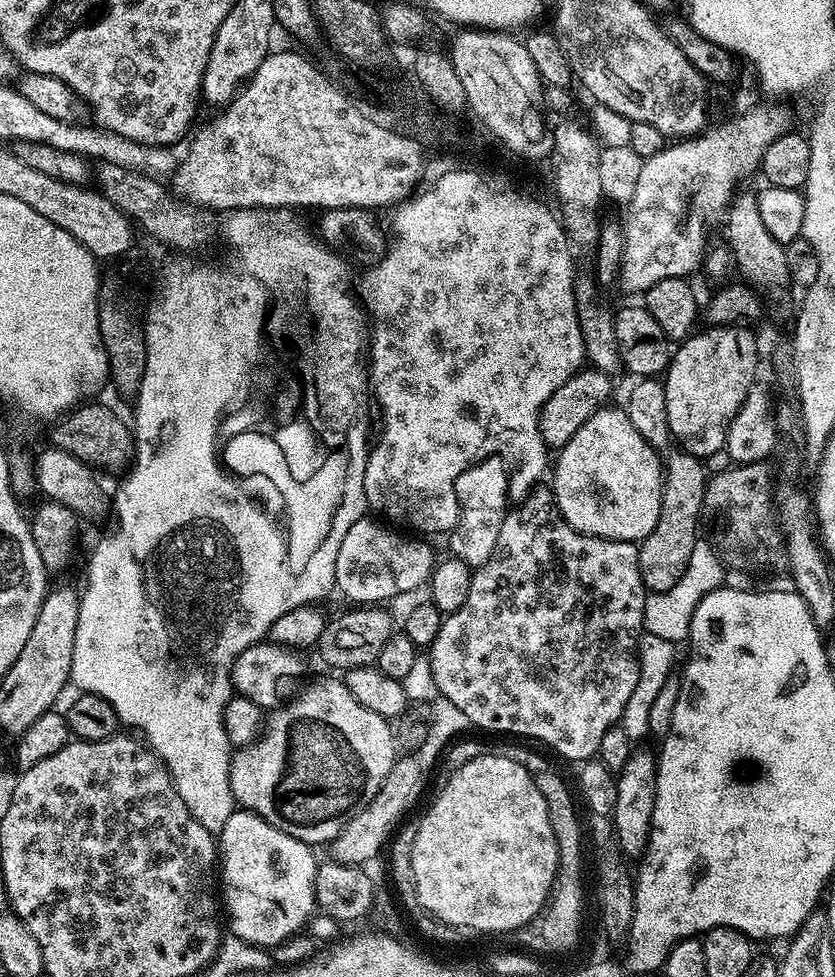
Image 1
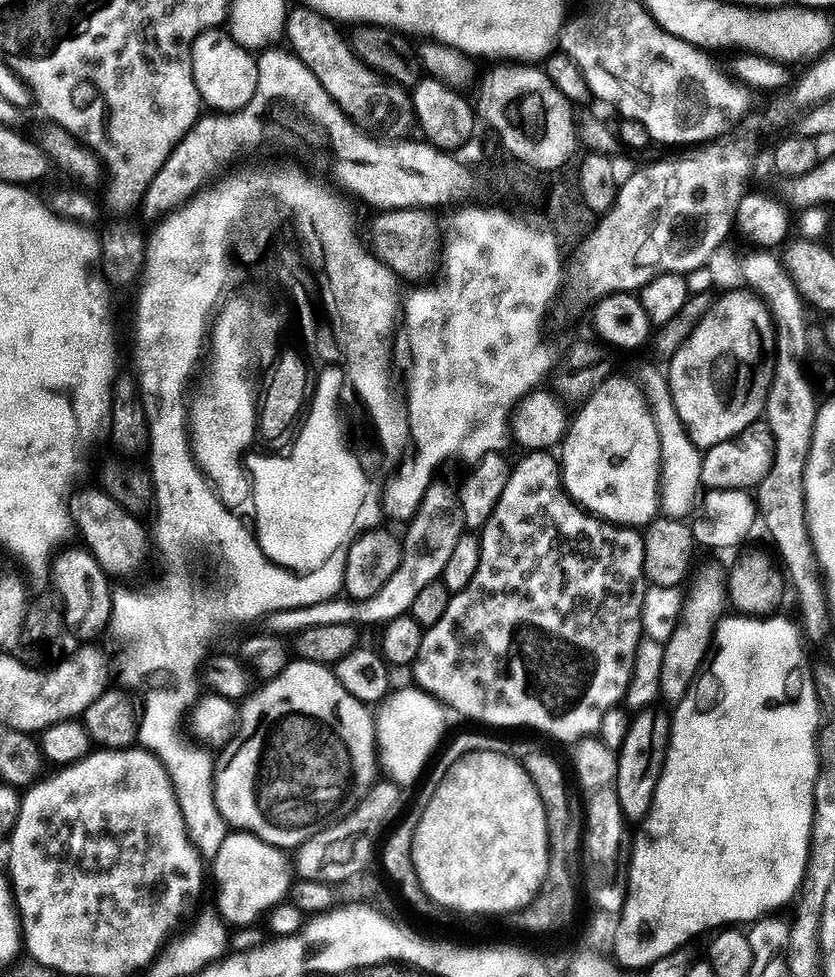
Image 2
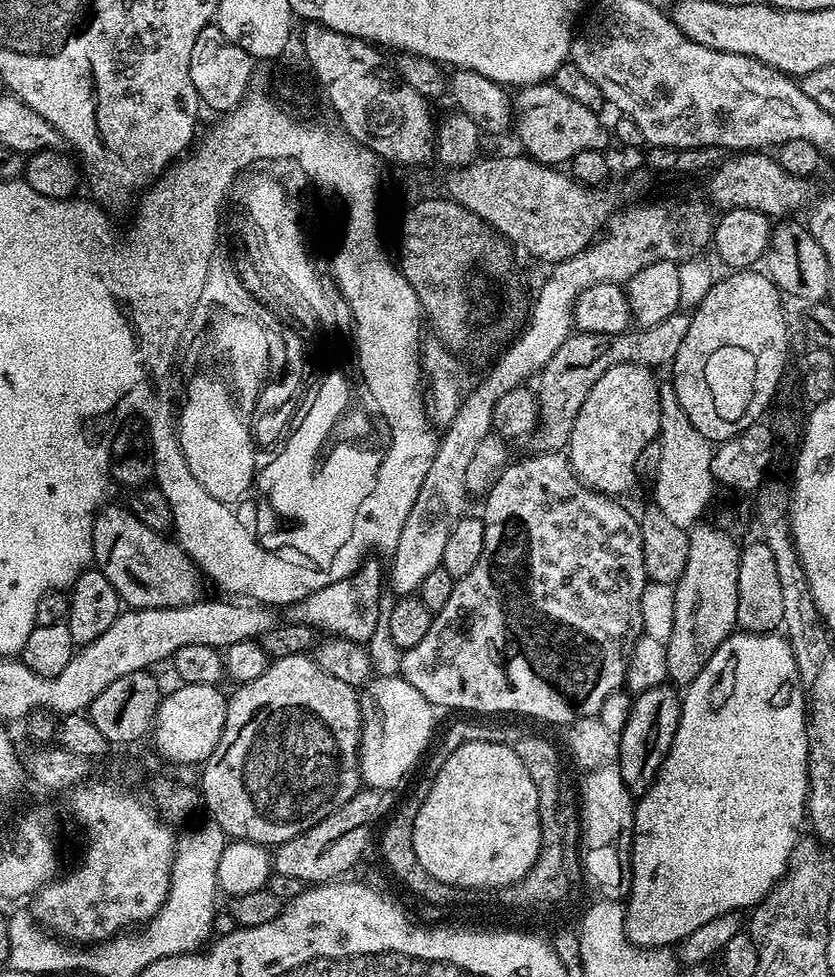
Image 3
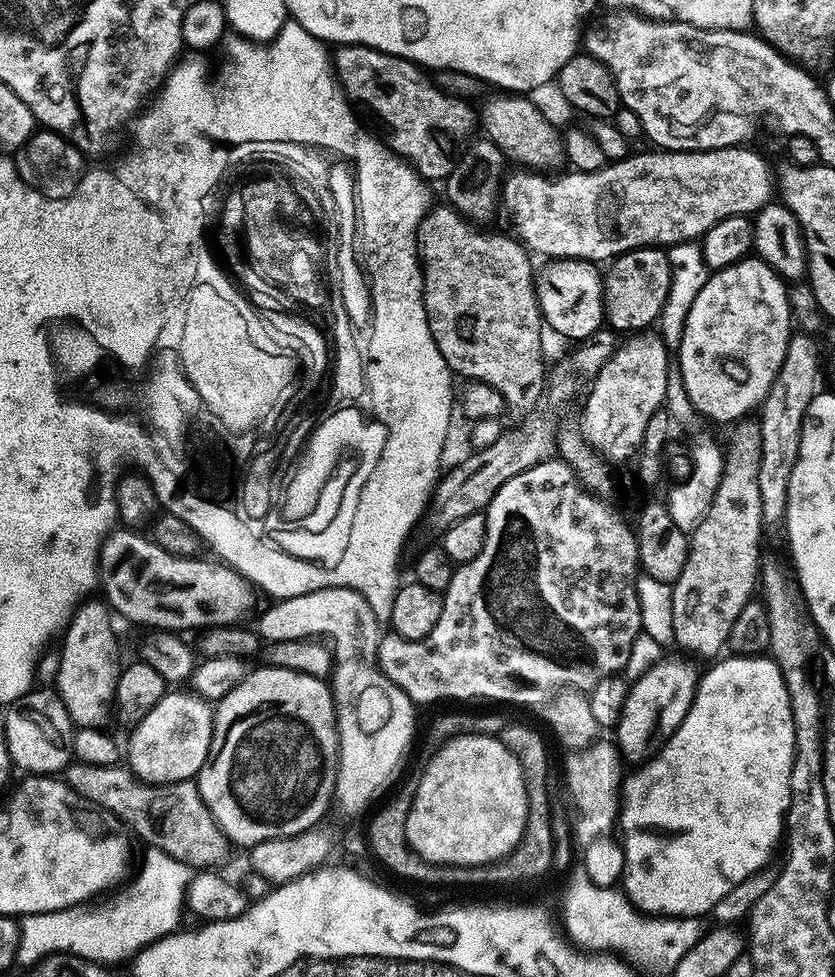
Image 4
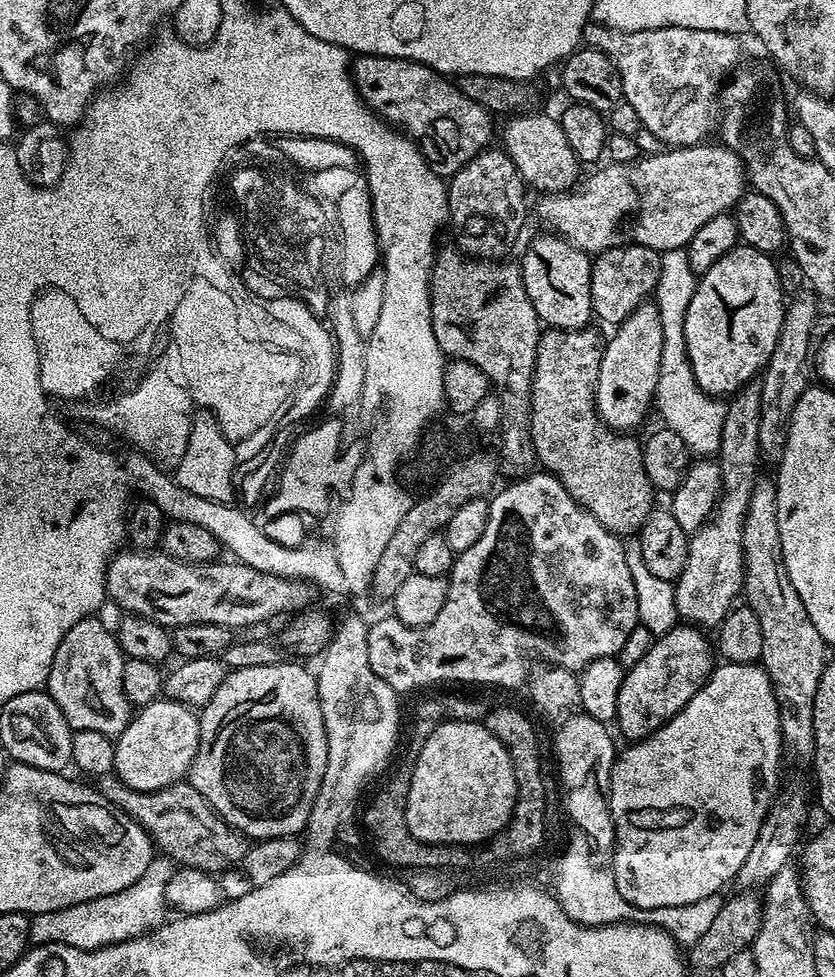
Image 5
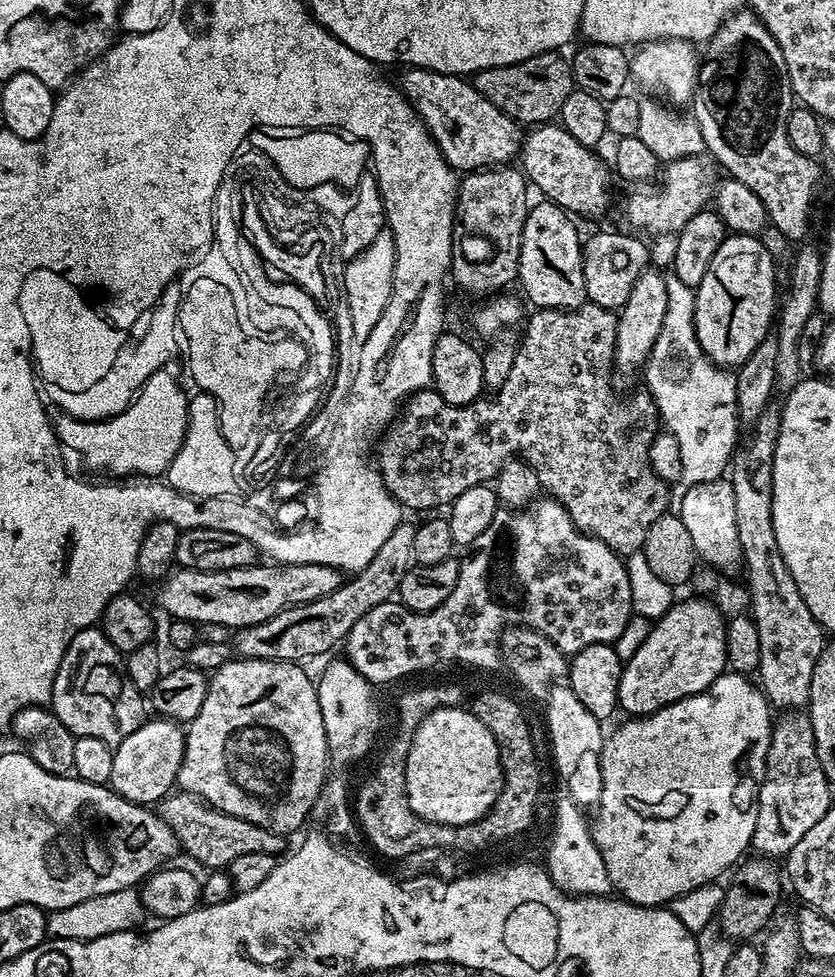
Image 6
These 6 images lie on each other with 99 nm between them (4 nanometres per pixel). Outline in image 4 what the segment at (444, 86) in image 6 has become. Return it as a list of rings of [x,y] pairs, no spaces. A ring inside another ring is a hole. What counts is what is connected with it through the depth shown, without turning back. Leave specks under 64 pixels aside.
[[[342,44],[335,49],[334,75],[359,119],[390,151],[412,165],[421,178],[443,181],[451,174],[456,143],[472,124],[474,128],[474,108],[467,99],[447,96],[411,60],[361,44]]]

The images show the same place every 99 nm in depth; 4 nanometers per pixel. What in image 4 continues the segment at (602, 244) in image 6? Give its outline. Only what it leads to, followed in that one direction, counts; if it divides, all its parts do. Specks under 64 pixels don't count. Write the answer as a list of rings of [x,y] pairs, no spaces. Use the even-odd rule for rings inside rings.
[[[649,246],[647,248],[635,248],[629,252],[623,252],[615,260],[607,265],[603,273],[604,278],[604,314],[607,327],[617,334],[640,334],[657,323],[660,319],[660,311],[666,302],[666,294],[670,294],[670,278],[672,267],[668,261],[668,253],[663,247]]]

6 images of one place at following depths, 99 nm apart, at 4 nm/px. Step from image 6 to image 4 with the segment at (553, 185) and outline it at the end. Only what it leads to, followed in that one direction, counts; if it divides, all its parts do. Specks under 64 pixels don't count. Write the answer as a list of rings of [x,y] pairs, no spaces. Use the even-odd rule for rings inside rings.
[[[496,94],[478,108],[478,124],[484,127],[483,135],[495,142],[509,161],[517,160],[517,165],[527,166],[532,170],[547,169],[547,164],[561,163],[564,155],[564,141],[561,133],[556,133],[556,128],[536,109],[536,104],[524,94]]]

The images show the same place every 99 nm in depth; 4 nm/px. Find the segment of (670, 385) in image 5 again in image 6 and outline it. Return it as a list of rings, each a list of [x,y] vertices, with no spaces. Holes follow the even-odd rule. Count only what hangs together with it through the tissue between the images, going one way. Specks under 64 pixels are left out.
[[[674,274],[666,279],[666,318],[662,318],[662,330],[652,347],[648,372],[647,391],[656,402],[656,411],[666,431],[677,439],[681,451],[682,470],[680,480],[685,485],[708,483],[711,480],[719,480],[725,475],[729,467],[733,452],[738,447],[736,431],[742,428],[738,419],[738,391],[735,389],[736,377],[727,367],[714,364],[711,360],[701,359],[700,369],[693,374],[692,380],[680,384],[676,389],[664,389],[664,372],[660,367],[671,358],[675,352],[689,352],[692,356],[701,355],[700,343],[696,341],[696,327],[694,326],[694,306],[696,305],[696,290],[686,286]]]

